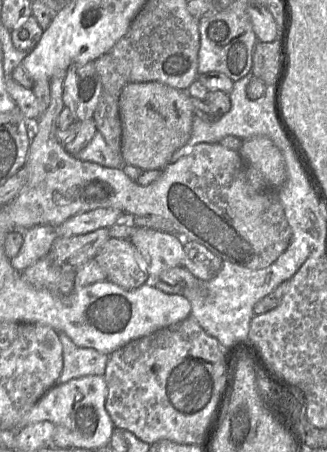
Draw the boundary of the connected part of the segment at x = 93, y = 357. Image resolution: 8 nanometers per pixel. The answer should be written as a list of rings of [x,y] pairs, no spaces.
[[[57,333],[63,348],[63,368],[57,384],[89,375],[104,375],[109,355],[79,347],[65,333]]]

